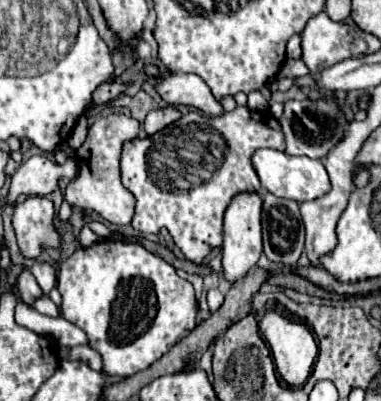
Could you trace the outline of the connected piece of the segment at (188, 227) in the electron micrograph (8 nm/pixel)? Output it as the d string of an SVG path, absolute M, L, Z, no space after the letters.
M245 106L223 116L189 112L155 136L127 142L121 176L123 186L135 196L131 226L141 234L157 234L165 226L185 258L201 262L223 242L223 214L231 198L241 192L263 192L249 160L257 148L285 150L283 130L269 112L253 112Z

